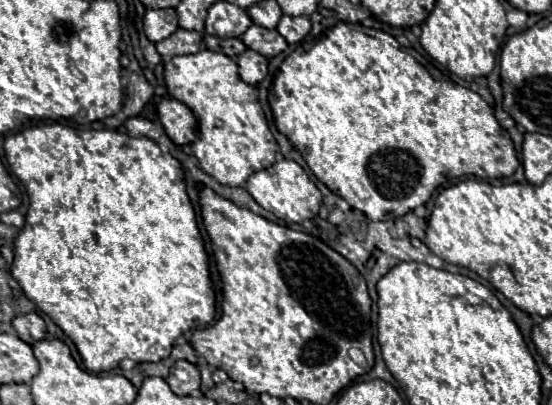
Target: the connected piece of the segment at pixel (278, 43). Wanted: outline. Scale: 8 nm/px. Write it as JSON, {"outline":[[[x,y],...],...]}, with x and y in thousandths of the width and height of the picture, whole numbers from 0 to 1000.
{"outline":[[[464,59],[453,64],[453,69],[442,79],[438,104],[442,104],[453,123],[460,123],[460,128],[482,138],[482,143],[514,128],[518,114],[522,114],[518,99],[504,84],[504,74],[486,74],[486,69],[475,69],[475,64],[464,64]]]}

